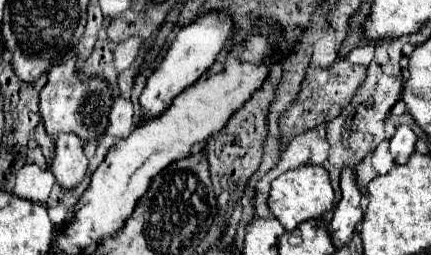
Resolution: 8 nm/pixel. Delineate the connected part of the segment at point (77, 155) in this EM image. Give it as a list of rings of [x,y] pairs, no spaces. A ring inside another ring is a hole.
[[[59,135],[55,139],[55,157],[51,171],[57,185],[67,193],[73,191],[87,175],[87,157],[83,153],[83,143],[75,135]]]

